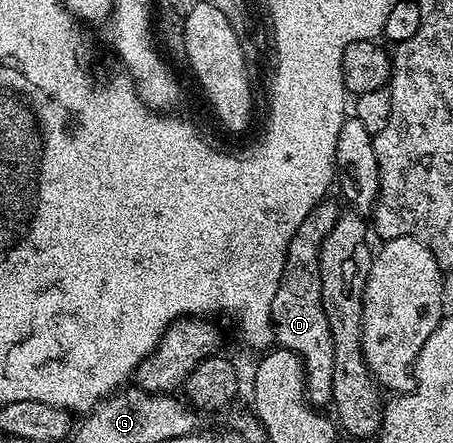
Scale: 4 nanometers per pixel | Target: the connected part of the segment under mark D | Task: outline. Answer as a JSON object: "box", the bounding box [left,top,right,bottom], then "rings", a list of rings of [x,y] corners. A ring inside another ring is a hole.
{"box":[270,199,340,409],"rings":[[[321,199],[312,213],[308,213],[308,217],[300,221],[300,229],[296,229],[292,241],[286,247],[284,273],[270,306],[273,342],[302,359],[302,367],[306,371],[306,394],[311,405],[319,409],[325,408],[325,403],[327,406],[332,400],[332,333],[328,329],[328,317],[324,317],[318,268],[320,245],[332,231],[332,225],[336,225],[340,214],[340,208],[332,199]]]}

